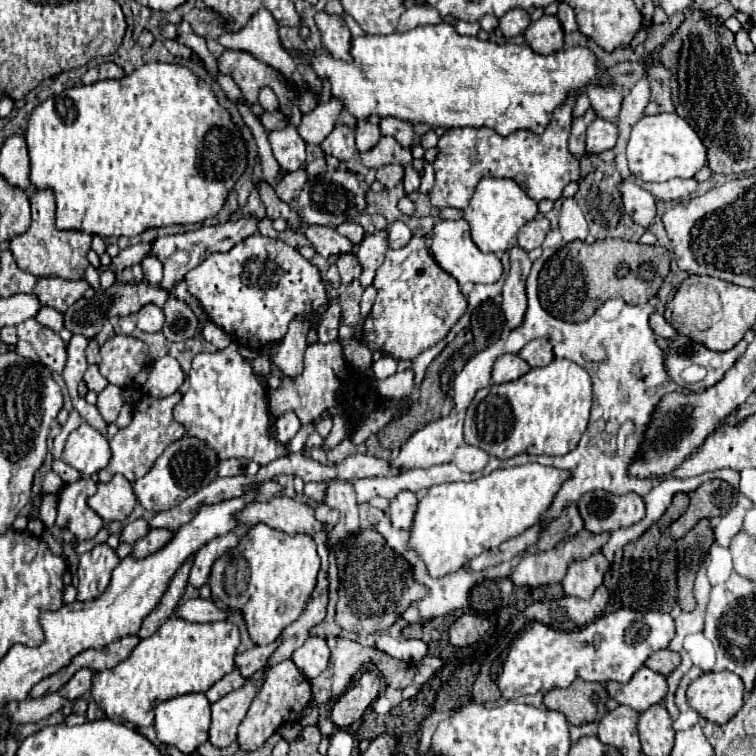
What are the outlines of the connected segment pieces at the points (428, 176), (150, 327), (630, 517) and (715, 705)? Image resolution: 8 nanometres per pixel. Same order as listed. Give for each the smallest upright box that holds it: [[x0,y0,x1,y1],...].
[[420,162,434,194],[136,304,164,332],[578,490,644,534],[686,672,744,724]]

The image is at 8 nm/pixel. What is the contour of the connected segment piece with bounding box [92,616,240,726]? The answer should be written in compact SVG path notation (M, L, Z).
M178 616L168 618L154 636L140 640L138 646L130 652L130 656L124 662L94 676L92 698L106 712L108 718L120 716L134 726L150 726L154 722L154 708L160 702L190 692L208 692L222 676L230 674L234 670L234 656L238 644L240 644L240 630L238 626L226 620L210 622L210 624L194 624Z

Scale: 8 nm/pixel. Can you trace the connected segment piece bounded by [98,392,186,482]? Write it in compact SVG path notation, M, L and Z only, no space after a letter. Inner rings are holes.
M180 392L166 396L166 398L152 398L152 396L144 396L140 398L134 408L132 408L132 422L126 428L120 428L118 434L110 440L110 448L112 448L112 460L106 468L102 468L98 472L98 480L100 482L110 482L114 474L122 474L126 480L134 482L138 478L142 478L156 462L156 458L174 442L180 440L184 436L184 426L174 422L172 418L172 408L180 402Z

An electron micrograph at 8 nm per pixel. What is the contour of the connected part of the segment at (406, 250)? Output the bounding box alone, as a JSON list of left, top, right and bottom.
[364,236,466,360]

